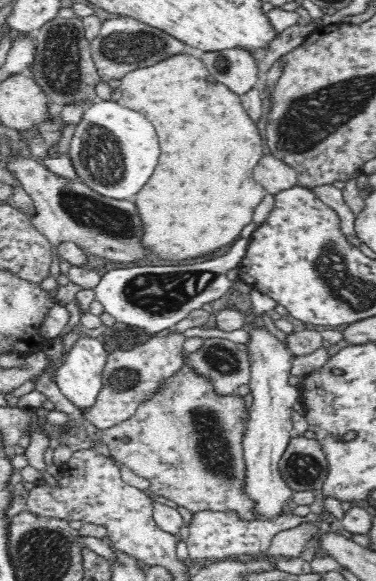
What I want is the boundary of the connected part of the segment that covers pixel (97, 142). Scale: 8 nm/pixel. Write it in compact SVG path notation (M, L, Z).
M97 100L74 127L69 153L79 180L88 188L115 200L131 200L150 179L160 149L156 131L144 115L112 100Z

